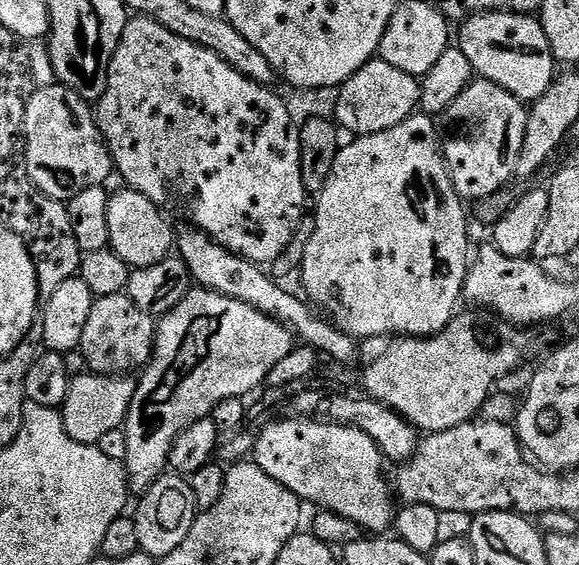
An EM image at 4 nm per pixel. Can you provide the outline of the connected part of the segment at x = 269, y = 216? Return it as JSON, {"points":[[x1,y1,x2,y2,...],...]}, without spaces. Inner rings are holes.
{"points":[[134,16,125,25,123,35,119,39,119,47,115,47,113,58,109,64,109,78,107,79,107,91,95,105,97,125,101,128,101,137,109,146,109,153,113,157,113,167,116,176,122,177,128,188,141,193,147,199,151,199,156,205,164,206,169,193,178,189,181,193,193,197,192,224,202,229,208,237,215,239,227,251,239,255,248,261,254,261,262,267,268,266,268,261,277,261,289,249,293,236,297,233,297,224,301,221,301,212,305,209,307,194,303,187,303,175,301,174,301,131,298,122,293,122,293,113,289,105,276,93,276,88,261,85,258,81,252,81,235,69,231,63,227,63,215,51,207,47,201,47,175,35,150,17]]}

